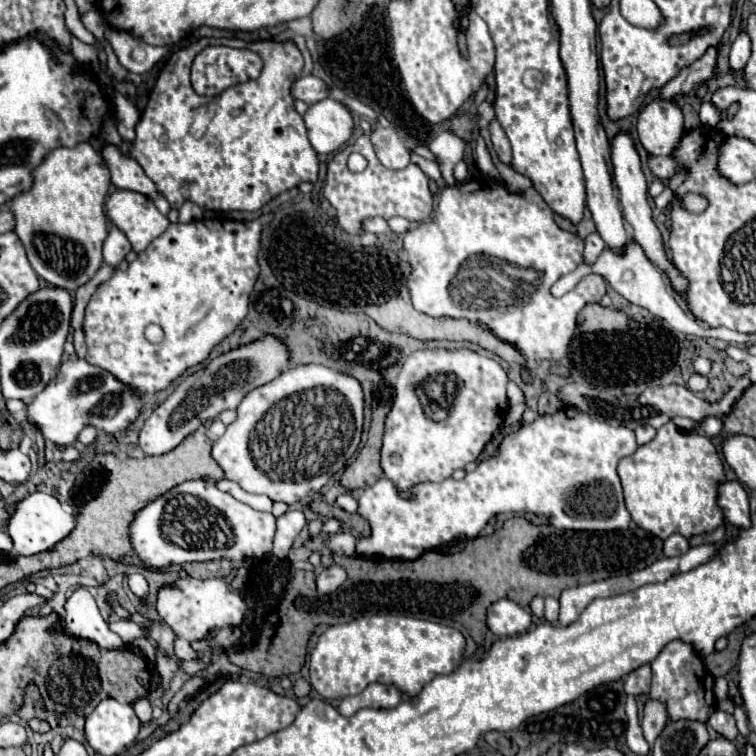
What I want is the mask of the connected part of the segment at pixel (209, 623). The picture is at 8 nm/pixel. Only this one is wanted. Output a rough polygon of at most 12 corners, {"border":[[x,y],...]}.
{"border":[[180,576],[158,594],[176,654],[216,628],[240,626],[246,610],[224,578]]}

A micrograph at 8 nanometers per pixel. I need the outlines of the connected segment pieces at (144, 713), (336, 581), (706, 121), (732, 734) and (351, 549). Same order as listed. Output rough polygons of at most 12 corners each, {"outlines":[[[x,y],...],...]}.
{"outlines":[[[140,698],[132,706],[140,722],[152,720],[152,708],[148,698]],[[338,564],[324,568],[318,578],[318,592],[330,594],[346,580]],[[712,102],[702,104],[700,120],[704,126],[716,126],[718,108]],[[720,708],[708,718],[720,736],[734,740],[738,736],[736,720]],[[348,532],[328,538],[336,554],[356,556],[356,538]]]}

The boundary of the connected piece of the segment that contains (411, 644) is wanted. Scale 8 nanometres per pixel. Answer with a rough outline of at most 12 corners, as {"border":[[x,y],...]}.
{"border":[[366,614],[310,652],[328,700],[394,684],[416,696],[454,672],[446,624]]}

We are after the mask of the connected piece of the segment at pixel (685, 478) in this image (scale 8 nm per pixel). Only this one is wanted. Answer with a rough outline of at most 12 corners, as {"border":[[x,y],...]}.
{"border":[[664,424],[618,462],[632,520],[662,540],[708,534],[724,464]]}

